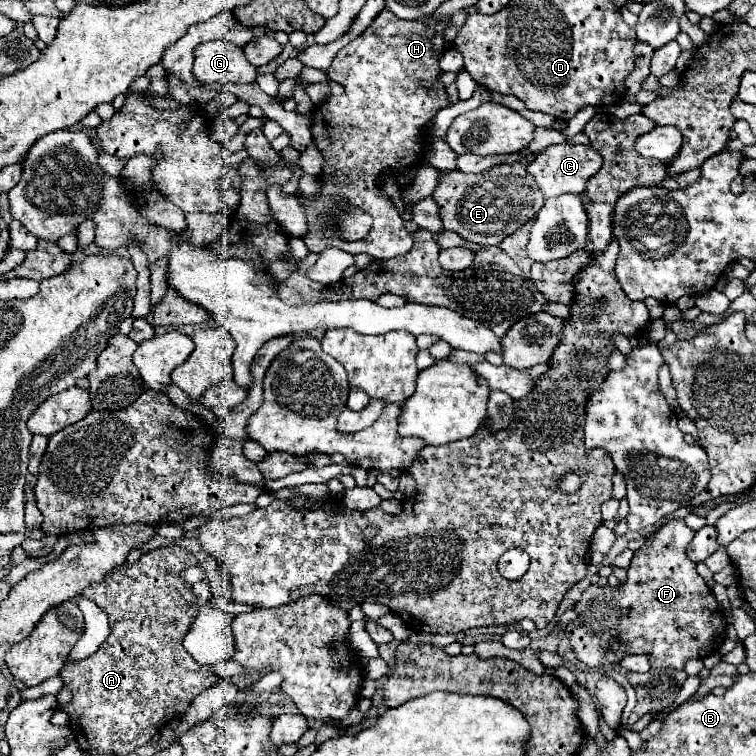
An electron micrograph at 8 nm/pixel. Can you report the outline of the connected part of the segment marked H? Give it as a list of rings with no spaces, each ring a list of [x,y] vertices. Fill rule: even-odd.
[[[383,10],[357,40],[349,42],[333,58],[333,64],[327,70],[327,76],[331,80],[339,82],[345,88],[345,92],[339,98],[329,98],[329,102],[325,102],[325,106],[321,104],[321,108],[315,108],[313,116],[311,116],[313,118],[311,132],[313,132],[315,146],[325,156],[325,164],[323,164],[323,170],[319,176],[319,180],[323,184],[321,194],[323,196],[339,196],[339,200],[345,206],[353,206],[353,208],[359,208],[359,210],[367,212],[369,216],[373,216],[373,228],[363,239],[348,242],[340,240],[339,234],[335,232],[335,226],[327,221],[318,221],[328,220],[329,216],[330,219],[333,218],[334,213],[331,212],[335,212],[335,200],[333,198],[319,198],[319,200],[313,202],[315,210],[325,212],[325,214],[311,214],[311,202],[305,202],[309,230],[303,236],[303,240],[305,240],[305,244],[309,246],[311,252],[321,252],[329,246],[337,246],[337,248],[341,248],[349,254],[361,254],[363,252],[363,254],[369,254],[369,256],[379,258],[379,260],[389,260],[389,258],[395,258],[395,256],[401,256],[401,254],[409,252],[409,248],[413,244],[413,238],[405,230],[403,220],[397,214],[391,198],[385,196],[379,190],[377,174],[385,174],[385,172],[389,174],[389,170],[393,170],[393,174],[397,176],[405,168],[417,168],[417,166],[423,164],[423,154],[427,150],[427,144],[425,144],[425,138],[421,136],[421,130],[431,118],[435,118],[439,108],[449,104],[445,86],[433,82],[441,74],[439,58],[443,56],[445,48],[449,46],[449,42],[445,40],[445,32],[443,32],[447,24],[449,24],[449,20],[437,22],[431,16],[425,16],[421,20],[405,22],[405,20],[399,20],[395,14],[389,14],[387,10]],[[423,80],[433,82],[431,90],[421,86]]]

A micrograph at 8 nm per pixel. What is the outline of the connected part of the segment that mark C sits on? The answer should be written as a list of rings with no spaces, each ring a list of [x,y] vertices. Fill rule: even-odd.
[[[555,144],[545,148],[541,154],[537,154],[531,162],[527,172],[535,178],[543,198],[553,198],[561,194],[583,194],[587,180],[601,168],[603,158],[591,148],[591,146],[571,146],[571,144]]]

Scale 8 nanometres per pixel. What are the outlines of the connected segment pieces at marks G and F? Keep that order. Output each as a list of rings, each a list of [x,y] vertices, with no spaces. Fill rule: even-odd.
[[[215,40],[209,44],[197,46],[193,76],[205,84],[251,84],[257,78],[257,68],[245,58],[239,46],[233,46],[231,42],[225,42],[225,40]]]
[[[669,520],[663,524],[651,538],[649,544],[635,551],[633,560],[627,569],[627,580],[621,586],[597,586],[591,584],[581,600],[573,606],[579,614],[577,620],[569,622],[565,634],[571,642],[573,654],[589,668],[613,666],[627,654],[645,654],[653,668],[669,666],[683,670],[685,662],[691,658],[705,658],[719,650],[725,636],[725,612],[719,606],[715,594],[699,576],[695,564],[687,556],[687,546],[693,540],[695,532],[683,520]]]

